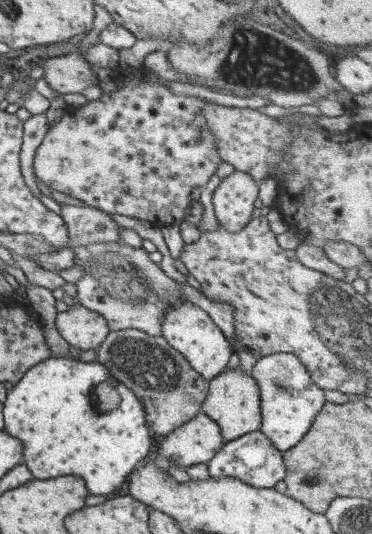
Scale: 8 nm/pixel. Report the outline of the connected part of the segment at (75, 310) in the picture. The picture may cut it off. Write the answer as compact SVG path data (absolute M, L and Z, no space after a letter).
M80 304L68 305L67 310L57 312L54 324L69 346L81 351L96 350L110 331L106 319L98 311Z

